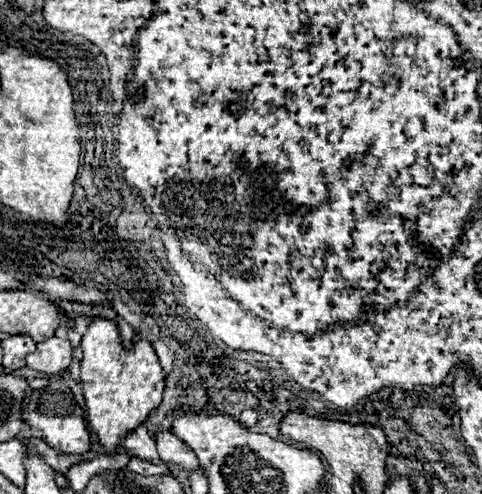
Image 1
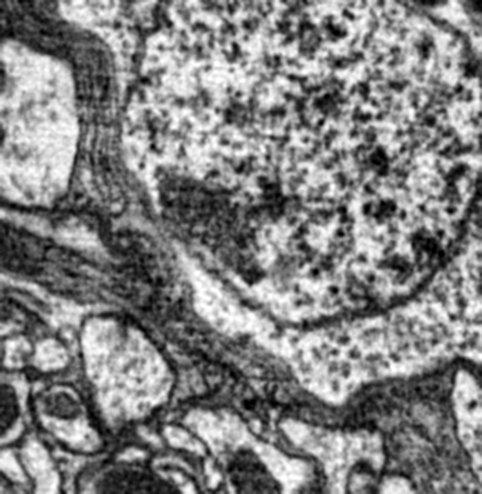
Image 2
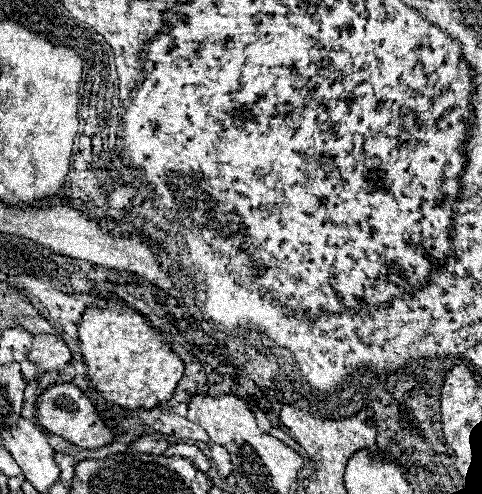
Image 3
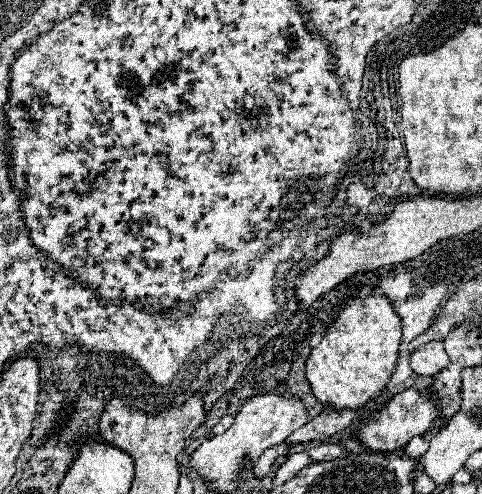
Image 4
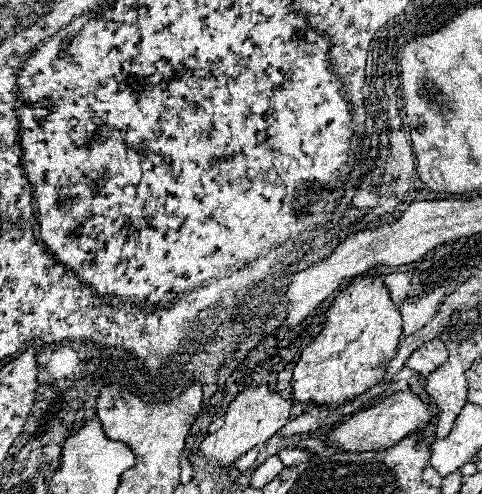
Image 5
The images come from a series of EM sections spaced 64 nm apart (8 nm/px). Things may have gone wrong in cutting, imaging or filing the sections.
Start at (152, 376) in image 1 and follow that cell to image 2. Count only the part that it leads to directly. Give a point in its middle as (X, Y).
(131, 379)

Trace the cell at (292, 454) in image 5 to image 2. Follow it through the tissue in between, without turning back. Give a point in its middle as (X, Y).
(131, 455)

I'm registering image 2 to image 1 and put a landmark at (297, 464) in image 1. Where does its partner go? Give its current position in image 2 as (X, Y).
(299, 480)

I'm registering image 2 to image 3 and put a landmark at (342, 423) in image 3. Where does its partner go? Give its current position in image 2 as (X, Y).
(344, 426)

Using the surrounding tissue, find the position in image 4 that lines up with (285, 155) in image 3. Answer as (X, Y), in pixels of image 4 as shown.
(199, 154)

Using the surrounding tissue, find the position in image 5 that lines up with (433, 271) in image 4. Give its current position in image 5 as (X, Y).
(436, 272)

